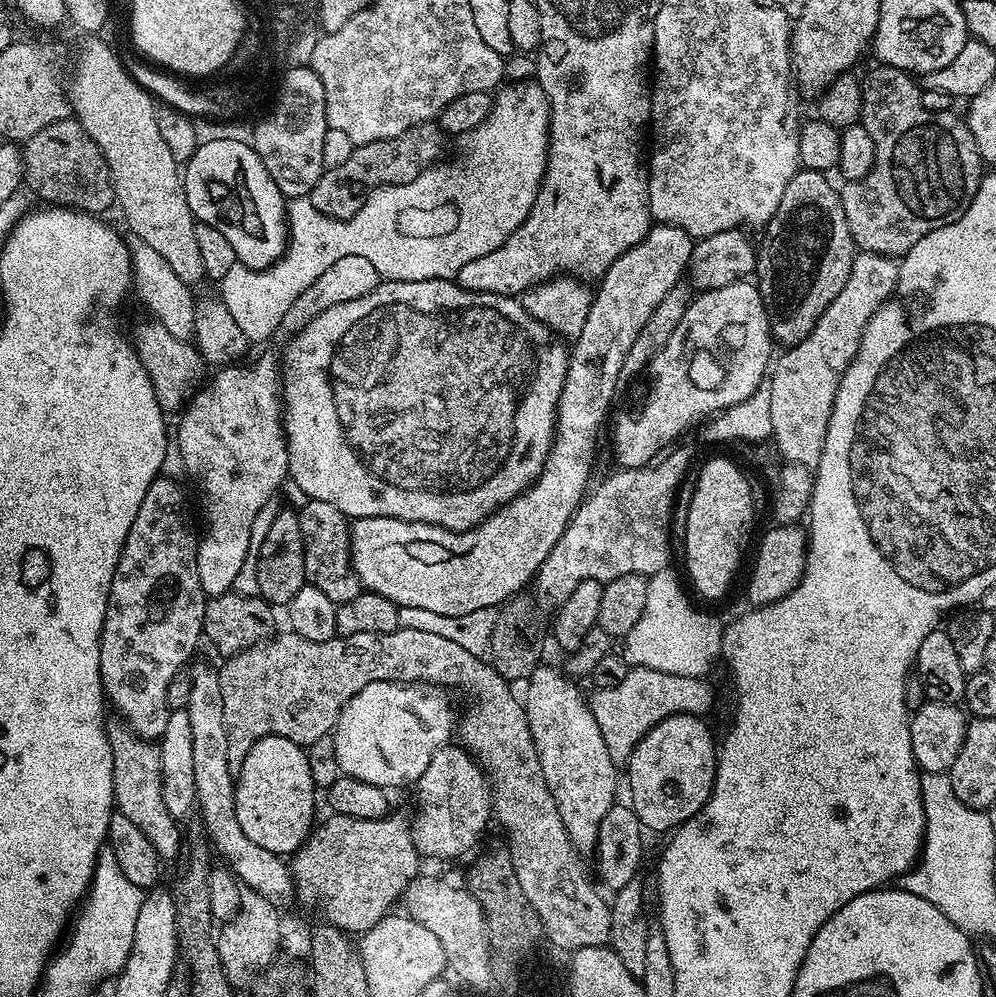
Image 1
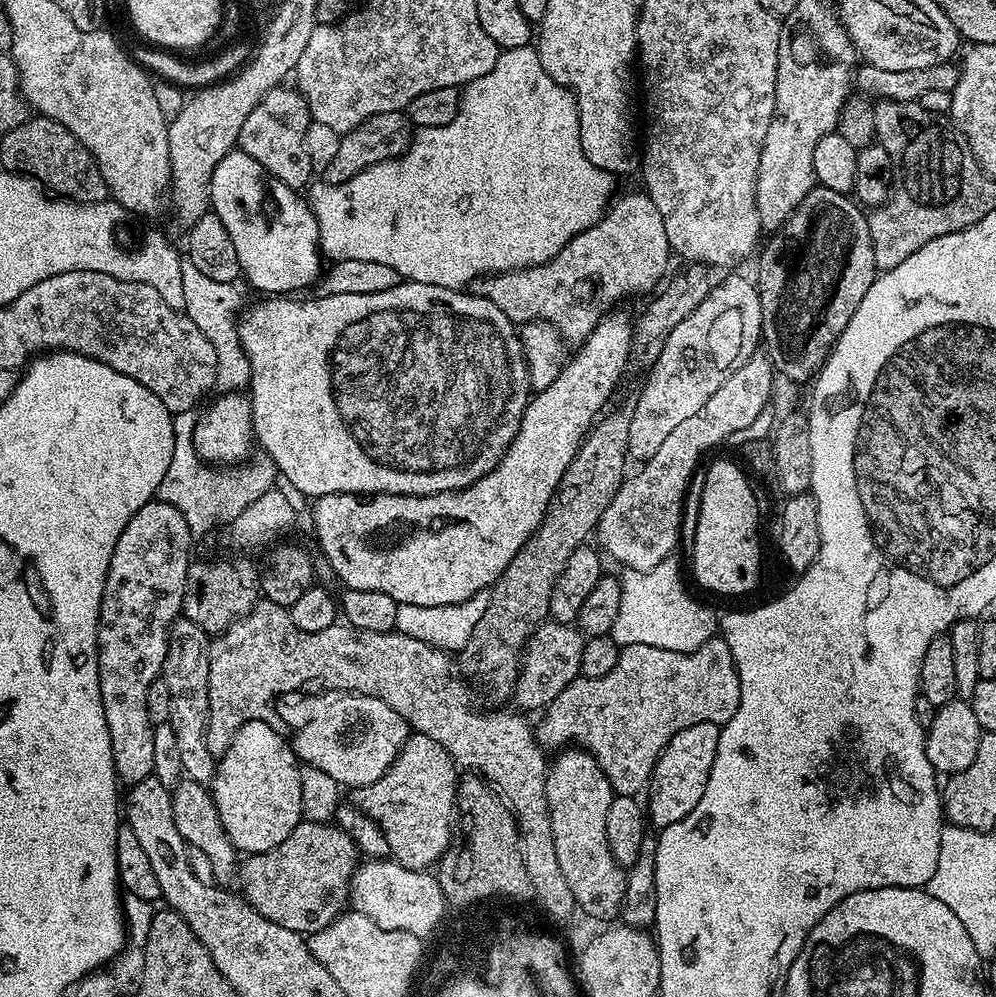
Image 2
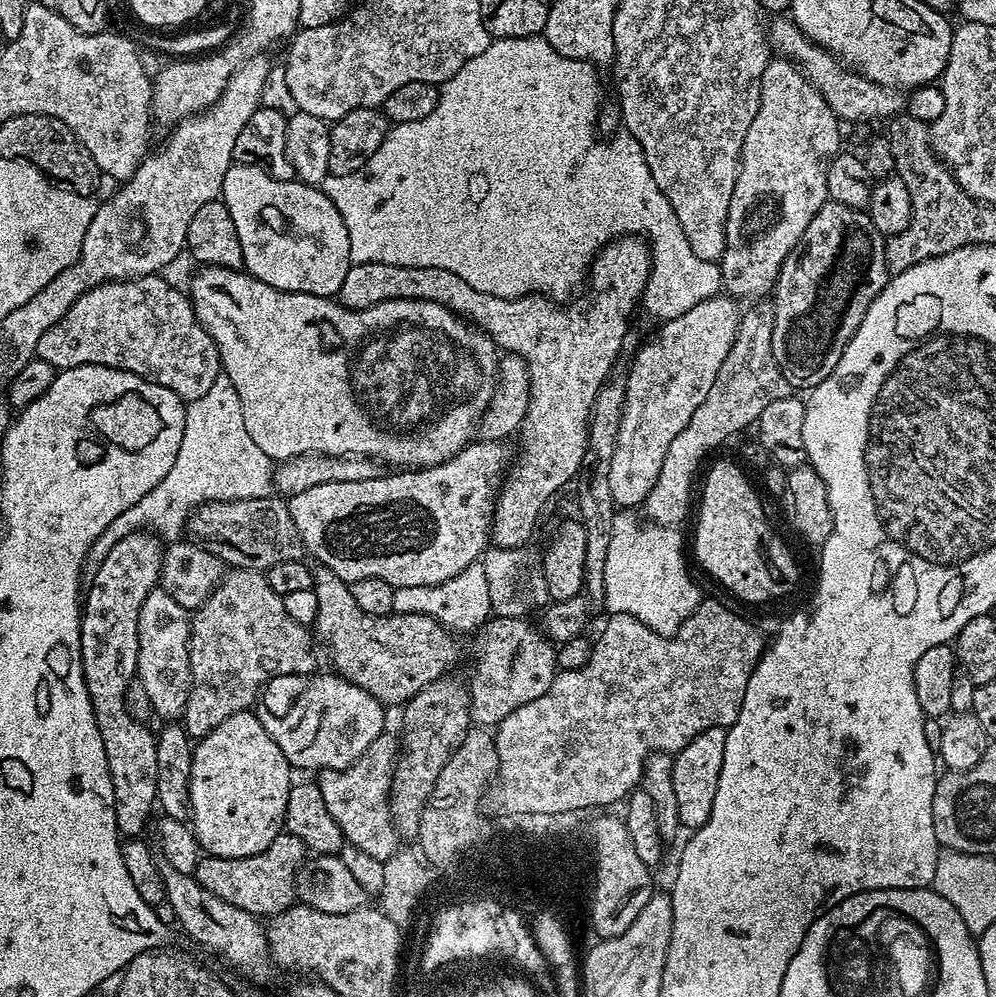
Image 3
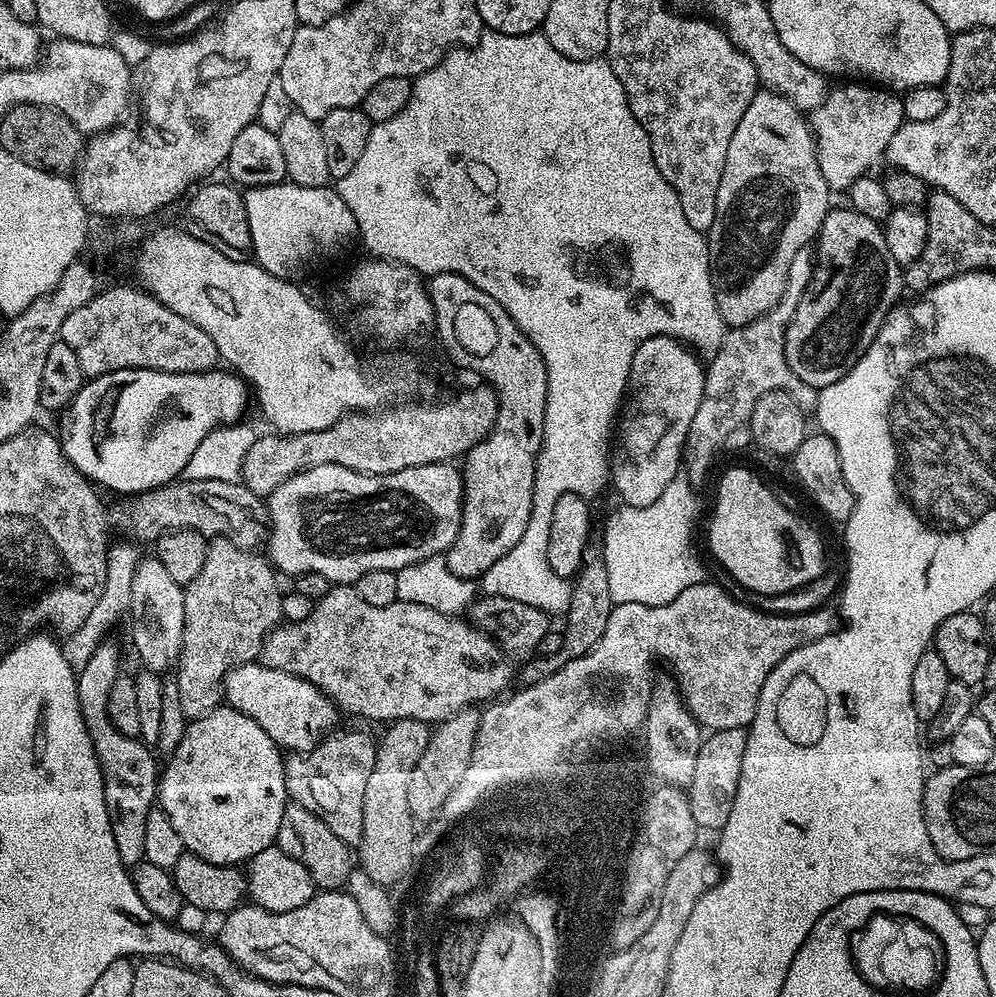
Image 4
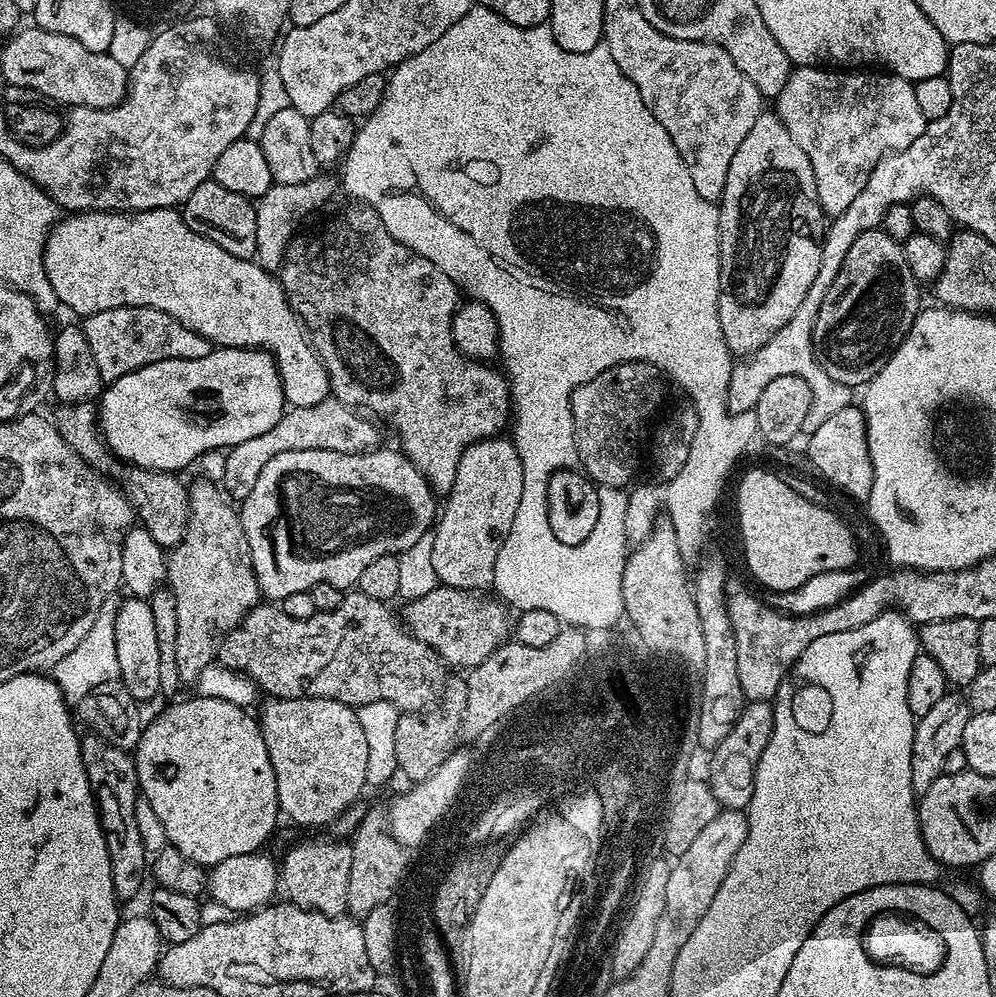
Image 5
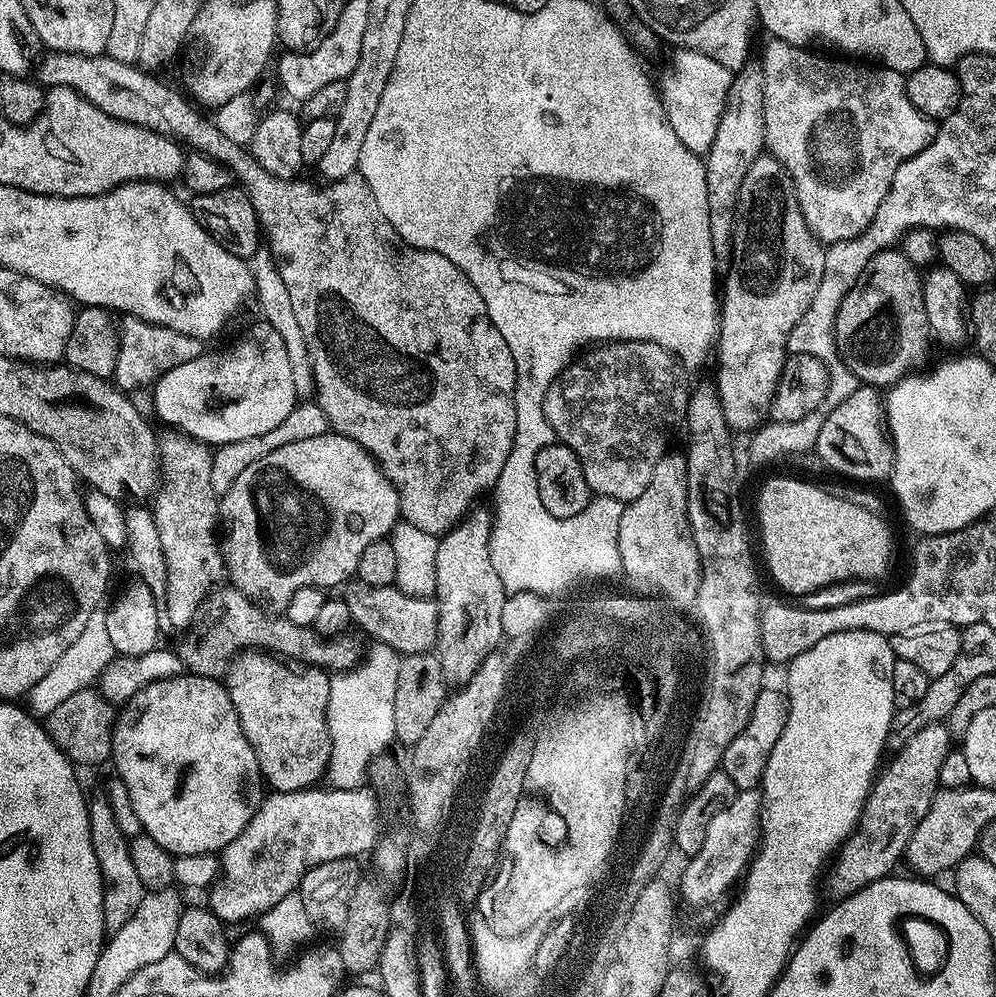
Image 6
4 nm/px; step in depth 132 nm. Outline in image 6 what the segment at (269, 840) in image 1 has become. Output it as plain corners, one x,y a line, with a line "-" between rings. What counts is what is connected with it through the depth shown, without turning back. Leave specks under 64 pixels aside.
191,674
175,676
169,680
154,682
142,690
138,690
138,694
131,696
128,703
119,709
116,717
116,729
112,732
111,763
116,764
115,775
126,786
130,802
138,813
143,835
148,836
154,842
158,842
158,846
162,846
176,858
186,855
202,855
207,852
213,854
223,852
224,847
230,842
234,842
234,838
246,828
262,799
260,792
262,777
258,758
254,754
254,746
250,746
250,742
246,742
246,734
242,734
242,722
238,722
234,702
230,702
227,687
220,680
211,680
205,676
193,676

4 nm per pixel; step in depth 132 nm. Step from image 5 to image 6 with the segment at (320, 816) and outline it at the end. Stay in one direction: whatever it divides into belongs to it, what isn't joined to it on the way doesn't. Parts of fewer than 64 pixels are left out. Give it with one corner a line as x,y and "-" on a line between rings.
249,650
237,656
228,667
226,687
230,702
234,702
238,722
242,722
242,734
246,734
246,742
254,746
263,783
274,792
317,787
325,779
332,754
332,738
328,733
329,673
311,666
289,666
271,654

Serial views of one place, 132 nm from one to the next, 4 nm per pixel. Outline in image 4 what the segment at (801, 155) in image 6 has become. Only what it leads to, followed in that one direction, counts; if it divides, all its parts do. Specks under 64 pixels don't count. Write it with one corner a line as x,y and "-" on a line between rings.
844,82
841,88
833,87
828,97
810,114
812,134
816,137
816,157
822,170
822,178
826,178
829,189
833,193
843,193
858,177
865,175
876,159
883,157
888,151
890,138
894,138
900,125
905,123
904,101
895,91
873,86
868,82

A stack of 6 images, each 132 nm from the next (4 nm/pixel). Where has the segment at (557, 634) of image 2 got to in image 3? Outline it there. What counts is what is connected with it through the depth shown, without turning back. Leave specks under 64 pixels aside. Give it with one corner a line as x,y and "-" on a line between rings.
496,616
479,633
480,649
476,652
472,680
467,681
470,711
477,725
501,724
518,706
526,706
526,702
534,702
534,698
550,690
558,671
557,645
530,621
519,616

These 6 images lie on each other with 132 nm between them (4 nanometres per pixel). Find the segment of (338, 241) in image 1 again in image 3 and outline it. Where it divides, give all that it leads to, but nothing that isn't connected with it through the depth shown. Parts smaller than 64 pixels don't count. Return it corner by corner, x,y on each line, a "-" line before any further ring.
543,35
496,38
489,42
486,50
478,54
478,58
470,58
470,62
466,62
466,66
462,66
462,70
458,70
454,78
439,85
438,106
434,106
434,111
427,118
422,118
422,122
392,124
382,146
378,146
378,150
370,154
366,166
354,170
354,174
345,176
329,174
324,179
322,185
324,192
330,198
330,202
338,206
342,222
346,222
346,234
350,234
352,263
382,262
386,266
450,270
450,274
458,274
462,282
486,294
502,298
547,296
553,302
564,302
585,283
593,258
605,244
611,244
613,240
618,240
622,236
639,234
647,239
652,253
652,269
644,287
642,308
650,315
657,316
657,321
678,318
678,314
694,310
698,302
706,302
717,295
722,288
719,263
698,258
698,254
694,254
694,249
690,247
690,242
686,242
686,234
682,234
682,222
678,222
674,206
666,202
666,194
658,190
658,182
654,182
650,166
646,166
646,154
642,154
642,146
624,130
620,130
613,140
608,140
605,144
596,140
596,119
600,116
600,76
596,72
599,71
595,64
558,54
558,50
554,50
554,46
550,46
550,42
545,40

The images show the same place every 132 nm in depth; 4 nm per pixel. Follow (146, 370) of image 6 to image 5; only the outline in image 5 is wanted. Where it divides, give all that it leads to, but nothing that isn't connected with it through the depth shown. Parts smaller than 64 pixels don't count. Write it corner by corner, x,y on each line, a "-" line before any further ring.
153,308
102,310
93,316
83,317
82,327
86,342
90,342
90,354
94,354
94,366
98,366
98,374
105,385
113,384
118,378
122,378
142,366
150,366
154,362
206,358
206,354
212,349
211,341
202,334
182,326
182,322
170,318
170,314
162,314
162,310
154,310

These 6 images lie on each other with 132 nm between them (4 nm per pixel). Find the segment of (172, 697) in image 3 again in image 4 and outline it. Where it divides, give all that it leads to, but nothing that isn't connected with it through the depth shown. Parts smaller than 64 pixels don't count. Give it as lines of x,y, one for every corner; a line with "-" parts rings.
148,558
137,563
134,582
130,582
128,612
130,617
132,616
132,644
144,663
143,667
157,674
171,673
177,667
182,650
184,588
178,582
174,582
174,578
170,578
162,562

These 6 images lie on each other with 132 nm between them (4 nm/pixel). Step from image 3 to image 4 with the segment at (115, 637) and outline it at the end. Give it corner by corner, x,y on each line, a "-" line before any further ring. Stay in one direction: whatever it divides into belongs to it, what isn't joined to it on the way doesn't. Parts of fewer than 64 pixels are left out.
111,642
100,644
90,662
79,669
76,678
78,690
78,710
82,710
82,722
86,722
86,734
94,746
98,766
104,779
106,810
110,814
110,830
114,830
114,846
118,846
118,858
129,869
144,860
146,850
146,814
158,800
158,764
153,749
134,736
122,734
110,718
110,690
122,674
120,668
120,648

